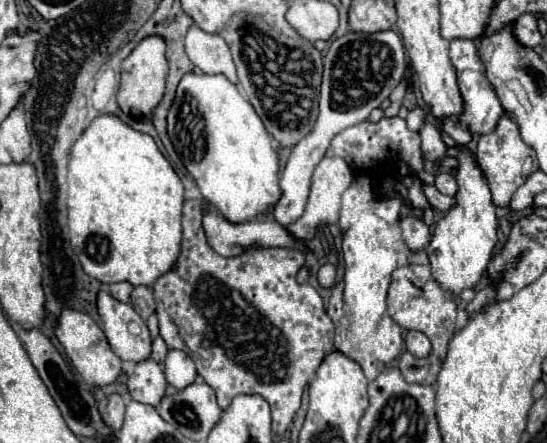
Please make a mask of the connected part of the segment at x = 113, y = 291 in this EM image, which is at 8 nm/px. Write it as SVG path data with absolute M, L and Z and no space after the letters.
M116 283L116 285L110 285L110 287L108 287L108 293L110 293L114 299L126 303L126 301L130 299L130 291L132 291L132 289L134 289L134 287L132 287L130 283Z

